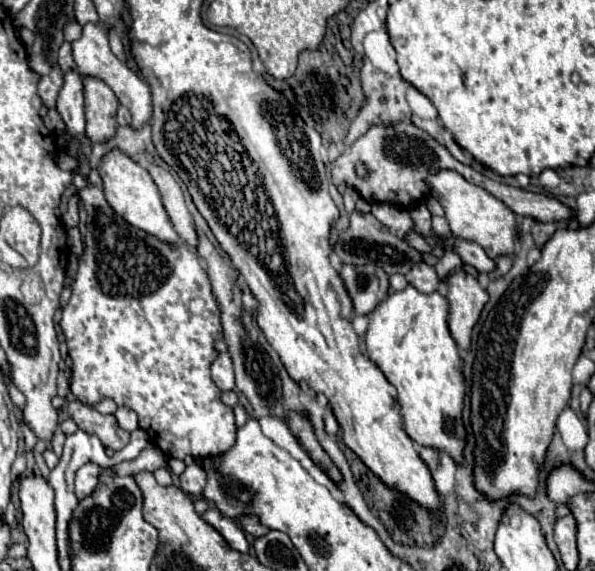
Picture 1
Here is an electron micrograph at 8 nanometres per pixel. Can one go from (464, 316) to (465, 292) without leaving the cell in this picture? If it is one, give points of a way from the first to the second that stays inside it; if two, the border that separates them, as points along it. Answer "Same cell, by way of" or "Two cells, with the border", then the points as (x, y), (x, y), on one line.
Same cell, by way of (466, 304)

